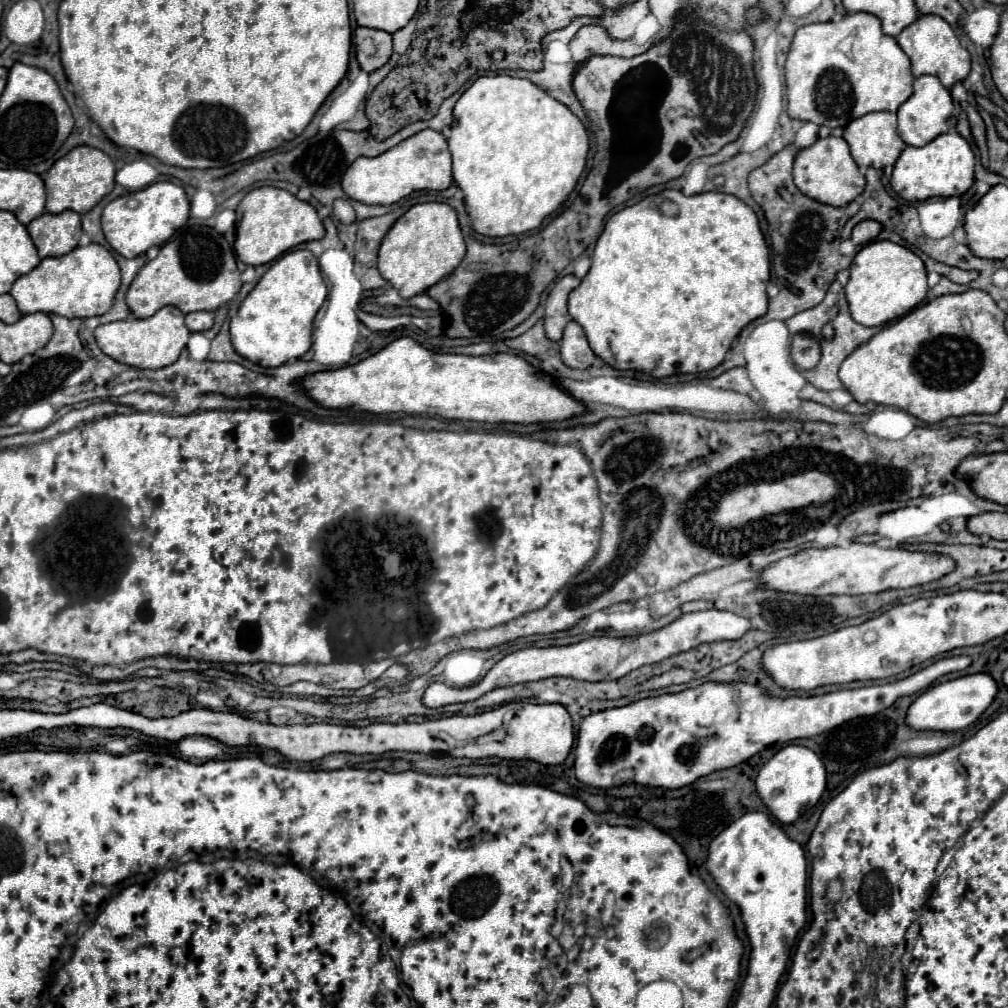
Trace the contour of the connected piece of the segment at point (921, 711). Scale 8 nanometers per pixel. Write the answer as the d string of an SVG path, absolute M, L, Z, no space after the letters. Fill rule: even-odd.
M971 674L971 676L947 680L947 682L927 688L923 694L919 694L911 702L907 716L905 716L905 724L917 732L919 730L955 732L973 724L985 712L985 708L993 702L995 694L997 694L997 684L989 674Z

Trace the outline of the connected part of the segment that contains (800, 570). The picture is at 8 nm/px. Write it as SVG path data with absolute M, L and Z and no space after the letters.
M851 542L847 548L807 548L787 556L759 574L765 588L827 596L827 594L875 594L891 588L911 588L939 580L955 570L955 560L935 552L909 552L903 548L879 548L875 544Z

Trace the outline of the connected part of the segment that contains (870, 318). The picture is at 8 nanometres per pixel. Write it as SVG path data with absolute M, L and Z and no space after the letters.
M889 240L869 242L857 252L849 270L851 278L845 286L845 296L853 320L863 326L883 326L893 322L917 308L927 296L927 270L923 260L901 244Z

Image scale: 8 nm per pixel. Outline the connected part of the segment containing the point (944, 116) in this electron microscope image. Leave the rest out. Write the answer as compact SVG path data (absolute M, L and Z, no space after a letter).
M919 76L915 80L911 98L907 102L903 102L901 108L897 110L897 118L899 118L897 130L899 130L899 134L903 138L903 142L909 144L909 146L925 146L933 138L937 138L937 136L941 136L941 134L955 128L957 110L953 106L953 98L951 98L949 90L939 82L939 78Z

